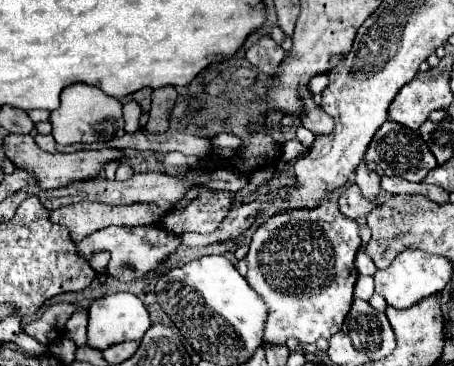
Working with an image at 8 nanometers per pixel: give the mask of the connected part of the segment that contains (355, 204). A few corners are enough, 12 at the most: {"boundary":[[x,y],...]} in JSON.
{"boundary":[[356,185],[338,199],[340,213],[366,217],[378,203],[368,203]]}

